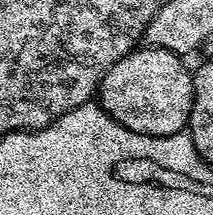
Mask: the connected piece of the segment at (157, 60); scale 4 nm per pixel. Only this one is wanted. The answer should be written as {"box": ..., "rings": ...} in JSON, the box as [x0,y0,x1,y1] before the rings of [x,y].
{"box":[99,46,193,136],"rings":[[[141,46],[129,52],[107,74],[99,85],[99,103],[109,117],[127,130],[135,130],[148,136],[166,136],[186,131],[189,123],[189,111],[193,105],[193,72],[185,69],[186,61],[175,52],[165,48]]]}

